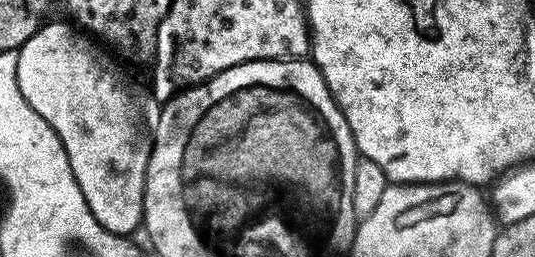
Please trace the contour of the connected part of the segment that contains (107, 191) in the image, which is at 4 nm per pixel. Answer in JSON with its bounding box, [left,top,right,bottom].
[16,22,152,237]

